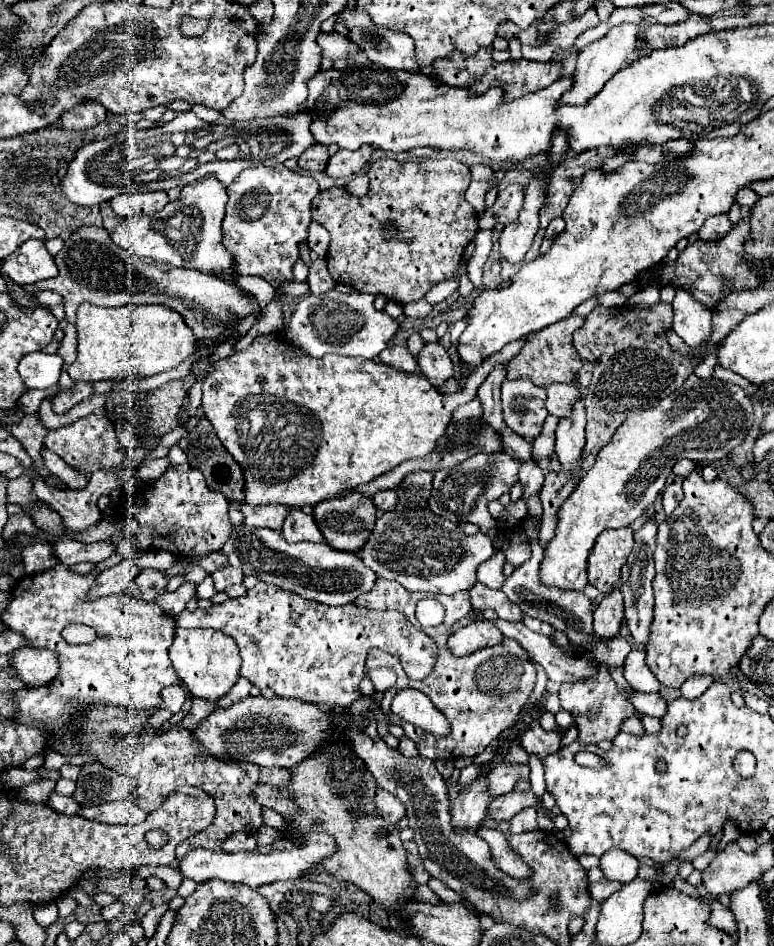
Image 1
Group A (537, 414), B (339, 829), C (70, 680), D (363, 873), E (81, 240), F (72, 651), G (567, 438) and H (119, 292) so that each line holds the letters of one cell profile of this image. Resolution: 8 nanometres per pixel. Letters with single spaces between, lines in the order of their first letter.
A
B D
C F
E H
G

